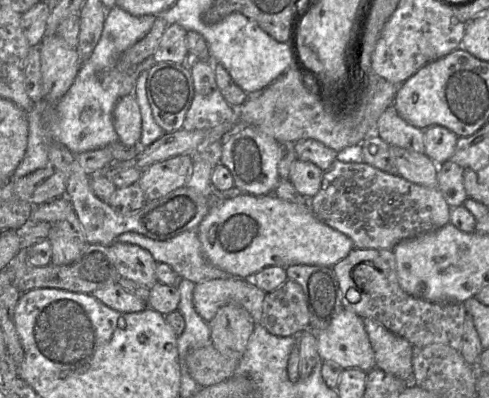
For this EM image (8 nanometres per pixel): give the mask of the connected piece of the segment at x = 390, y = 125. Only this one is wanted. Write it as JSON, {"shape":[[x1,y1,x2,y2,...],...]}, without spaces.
{"shape":[[393,104,380,115,375,133,389,146,397,146,418,153,425,152,424,131,402,119]]}

